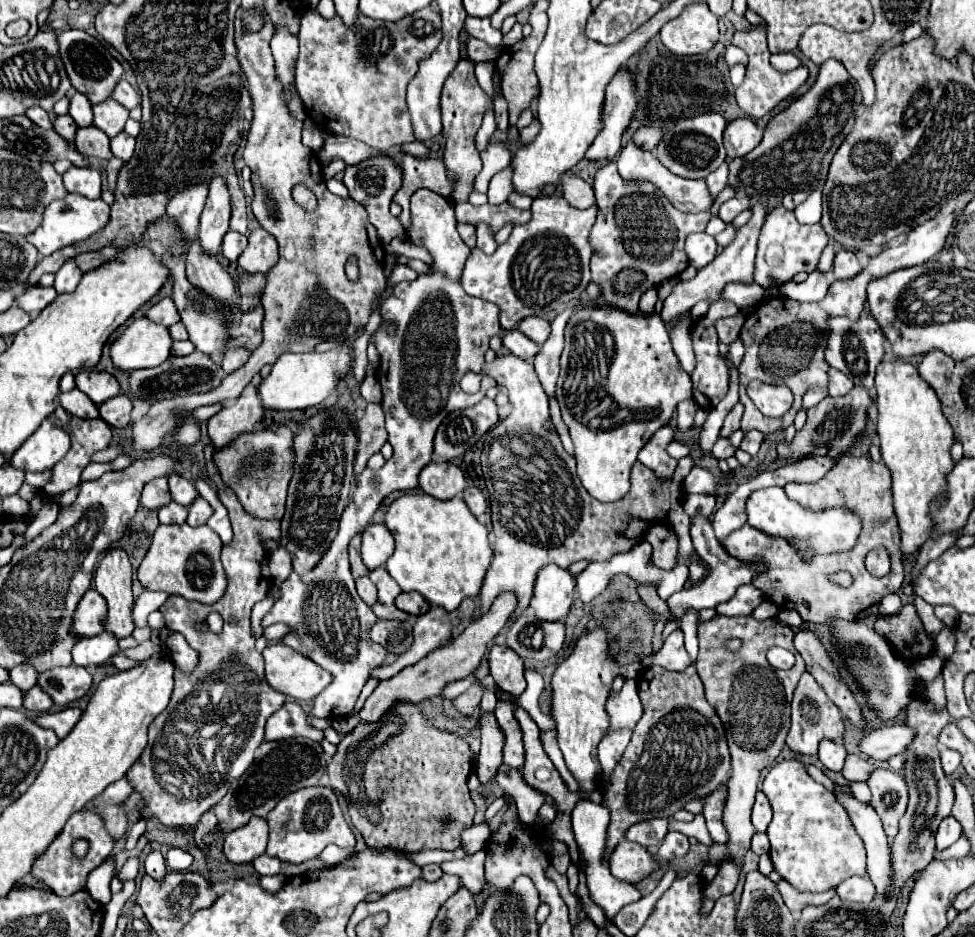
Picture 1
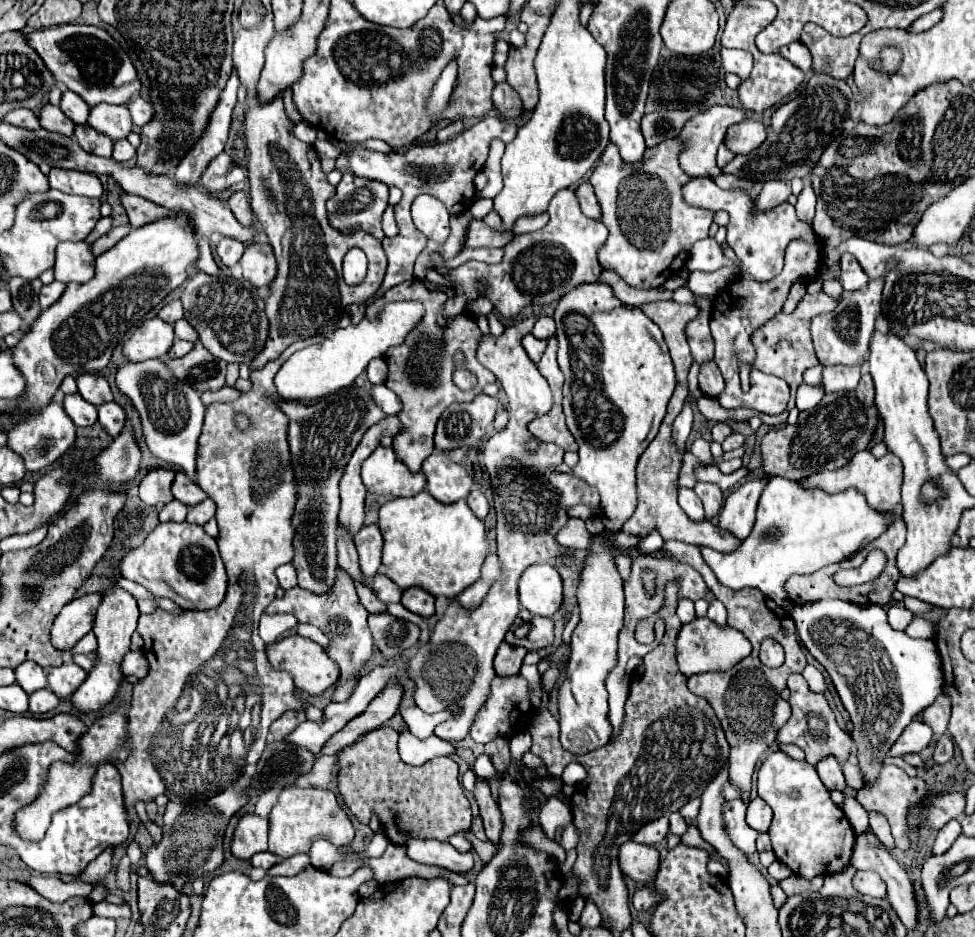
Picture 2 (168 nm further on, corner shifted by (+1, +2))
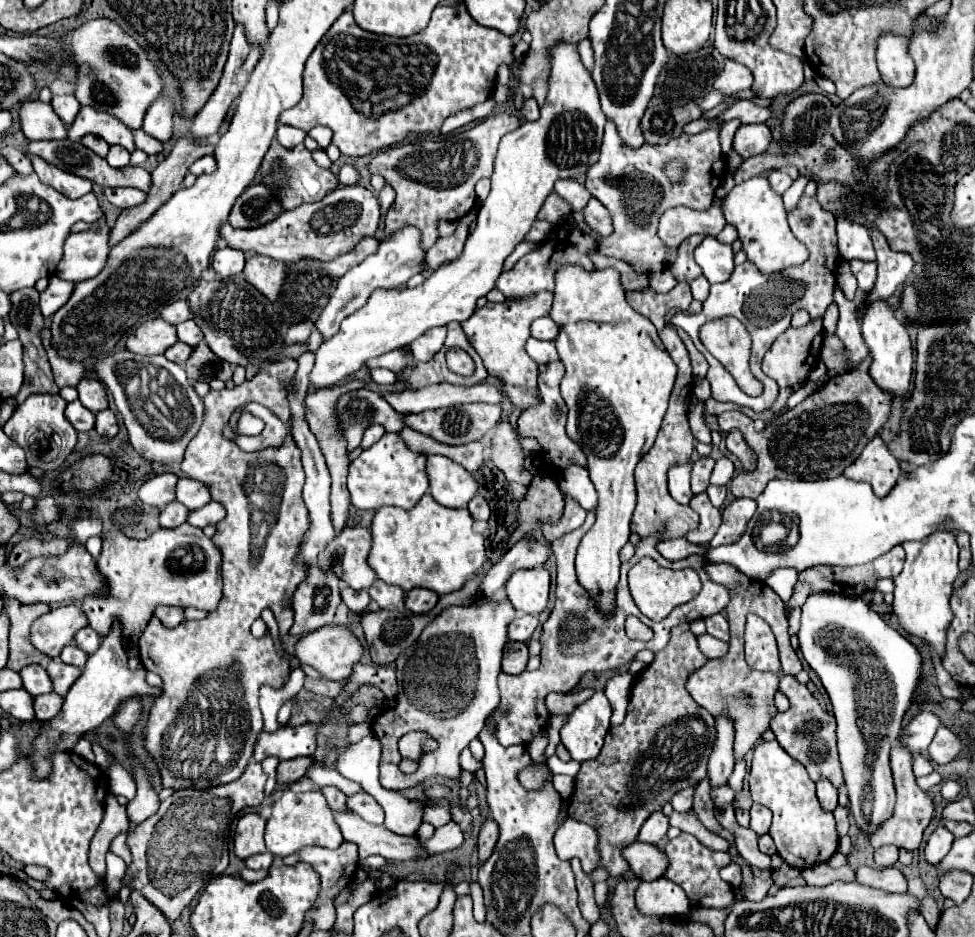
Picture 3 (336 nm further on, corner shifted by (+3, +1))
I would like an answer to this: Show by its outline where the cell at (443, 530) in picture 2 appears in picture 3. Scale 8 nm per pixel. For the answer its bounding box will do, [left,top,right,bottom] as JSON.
[367,494,485,596]

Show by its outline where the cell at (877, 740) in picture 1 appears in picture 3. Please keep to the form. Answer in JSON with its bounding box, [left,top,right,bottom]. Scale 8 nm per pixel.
[901,712,941,754]

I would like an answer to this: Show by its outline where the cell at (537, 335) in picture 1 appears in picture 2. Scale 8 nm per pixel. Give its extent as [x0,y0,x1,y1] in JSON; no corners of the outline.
[531,317,555,339]

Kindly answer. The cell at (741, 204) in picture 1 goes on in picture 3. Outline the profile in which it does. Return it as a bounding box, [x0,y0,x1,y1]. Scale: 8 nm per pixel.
[657,176,734,266]

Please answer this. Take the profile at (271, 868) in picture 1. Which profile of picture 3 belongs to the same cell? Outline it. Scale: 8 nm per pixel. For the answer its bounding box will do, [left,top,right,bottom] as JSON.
[245,852,273,870]

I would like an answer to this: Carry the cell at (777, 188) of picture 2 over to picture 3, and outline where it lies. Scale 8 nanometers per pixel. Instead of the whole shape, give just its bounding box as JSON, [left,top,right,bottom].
[769,170,793,194]

